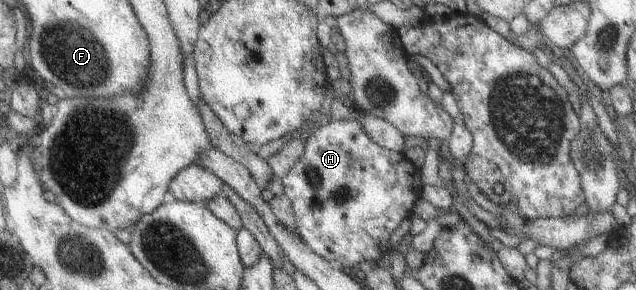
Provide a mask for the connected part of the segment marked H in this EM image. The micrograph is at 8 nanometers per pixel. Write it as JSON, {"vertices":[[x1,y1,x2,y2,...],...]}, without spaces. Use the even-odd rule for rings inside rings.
{"vertices":[[355,116,342,121,323,121,322,125,317,127,316,130,305,141,304,150,301,157,297,160,297,163,291,168,291,171,282,177,284,194,288,197,292,203,292,210,294,213,294,222,296,225,296,233,298,237,312,249,317,255,323,257,327,261,339,261,342,263,343,268,351,268,356,270,356,266,361,261,379,261,383,257,383,254,388,251,390,247,389,237,391,233,401,225,401,221,405,218,409,218,412,215,412,211,415,202,421,198,423,184,420,178,420,168,415,166,409,158,405,156,405,153,396,152,390,149,385,149,380,145,377,145,359,125,359,122,355,119]]}

